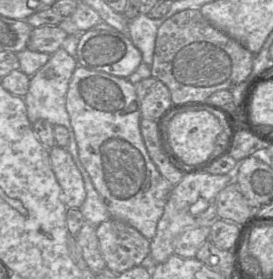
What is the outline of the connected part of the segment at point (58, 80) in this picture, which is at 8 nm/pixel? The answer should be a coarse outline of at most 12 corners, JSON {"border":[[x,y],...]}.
{"border":[[63,48],[29,80],[32,124],[71,127],[66,94],[78,66]]}

